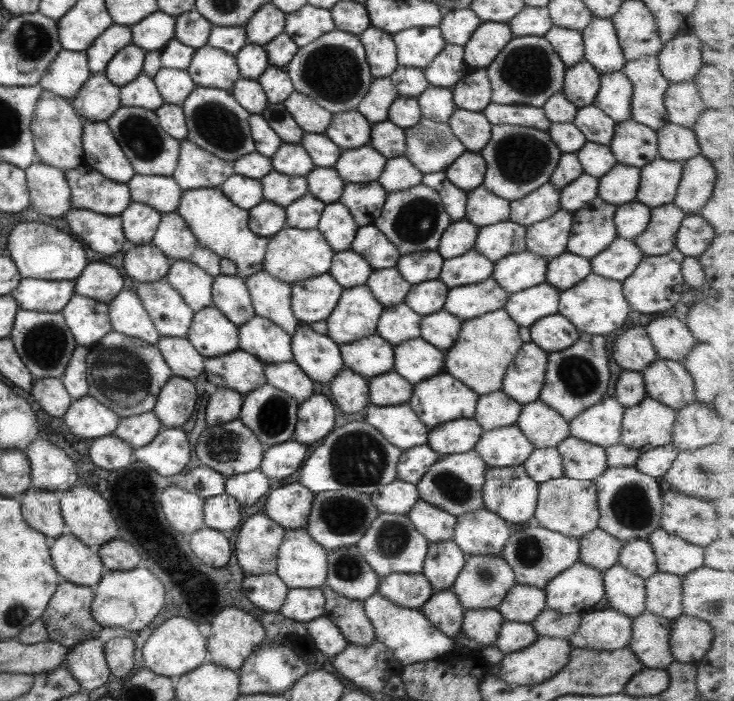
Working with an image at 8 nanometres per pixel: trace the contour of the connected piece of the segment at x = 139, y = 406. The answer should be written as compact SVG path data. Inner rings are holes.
M114 331L89 346L85 364L88 395L120 418L152 411L157 394L173 375L155 345Z

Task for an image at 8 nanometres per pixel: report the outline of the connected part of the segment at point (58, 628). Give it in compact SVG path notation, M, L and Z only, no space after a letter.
M65 580L59 581L55 592L47 603L43 616L41 616L43 626L47 630L48 639L51 642L61 644L61 646L69 649L71 646L83 642L83 640L98 638L99 631L102 628L93 620L90 612L93 596L93 587L76 585Z

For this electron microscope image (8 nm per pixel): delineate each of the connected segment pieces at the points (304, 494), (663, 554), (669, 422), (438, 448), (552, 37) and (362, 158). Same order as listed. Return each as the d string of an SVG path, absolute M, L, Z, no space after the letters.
M289 482L267 492L265 515L284 530L295 530L306 526L314 493L298 482Z
M661 528L649 533L646 541L653 550L656 567L661 572L681 578L703 566L703 547L689 544Z
M644 397L639 404L624 408L619 442L640 453L670 443L676 412Z
M458 418L428 429L429 448L438 455L462 454L475 448L482 428L473 418Z
M551 25L551 28L542 37L553 47L565 68L583 60L582 36L578 30Z
M363 145L356 149L342 150L332 168L345 184L368 183L379 178L385 161L386 158L373 147Z

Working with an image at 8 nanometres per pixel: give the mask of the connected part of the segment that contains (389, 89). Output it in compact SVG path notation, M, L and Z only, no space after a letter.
M389 77L373 78L369 91L361 98L355 110L370 124L388 121L387 110L397 97L397 91Z

